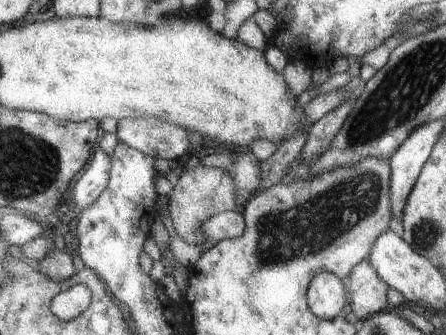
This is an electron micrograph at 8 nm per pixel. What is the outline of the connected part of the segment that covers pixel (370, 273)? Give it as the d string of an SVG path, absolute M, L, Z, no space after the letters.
M361 259L350 270L349 278L348 301L357 318L362 319L369 313L388 310L388 286L377 276L376 270L367 259Z

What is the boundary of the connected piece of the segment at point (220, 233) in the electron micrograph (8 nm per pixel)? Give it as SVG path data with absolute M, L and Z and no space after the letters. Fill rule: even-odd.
M219 211L209 217L199 228L202 244L207 238L222 241L232 239L243 234L245 230L244 218L239 211Z

